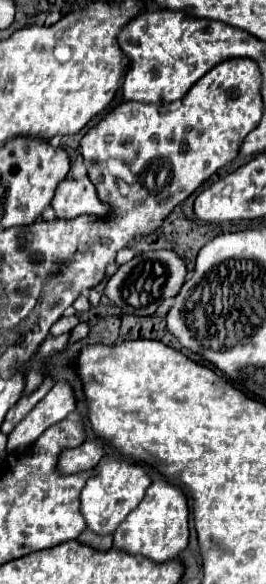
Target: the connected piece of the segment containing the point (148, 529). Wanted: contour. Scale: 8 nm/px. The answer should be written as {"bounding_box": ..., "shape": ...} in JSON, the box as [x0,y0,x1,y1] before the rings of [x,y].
{"bounding_box":[114,480,188,562],"shape":[[[156,480],[148,486],[138,510],[132,510],[130,518],[118,526],[114,532],[114,546],[130,554],[142,554],[154,562],[166,562],[178,558],[178,554],[188,546],[188,498],[186,494],[168,480]]]}

